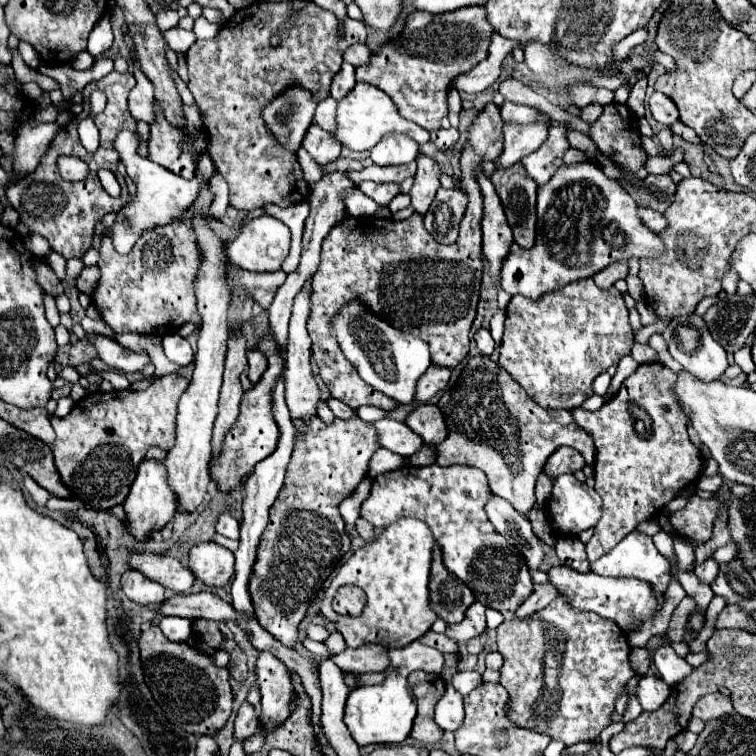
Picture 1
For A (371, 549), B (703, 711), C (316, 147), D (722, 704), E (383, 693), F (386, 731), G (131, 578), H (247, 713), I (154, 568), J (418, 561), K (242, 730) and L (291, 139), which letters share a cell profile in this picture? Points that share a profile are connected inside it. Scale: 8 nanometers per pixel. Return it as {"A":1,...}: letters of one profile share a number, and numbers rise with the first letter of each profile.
{"A":1,"B":2,"C":3,"D":2,"E":4,"F":4,"G":5,"H":6,"I":7,"J":1,"K":6,"L":8}

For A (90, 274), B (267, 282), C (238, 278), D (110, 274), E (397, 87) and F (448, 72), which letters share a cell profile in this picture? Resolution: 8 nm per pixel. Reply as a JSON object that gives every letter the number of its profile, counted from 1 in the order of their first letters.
{"A":1,"B":2,"C":2,"D":3,"E":4,"F":4}

